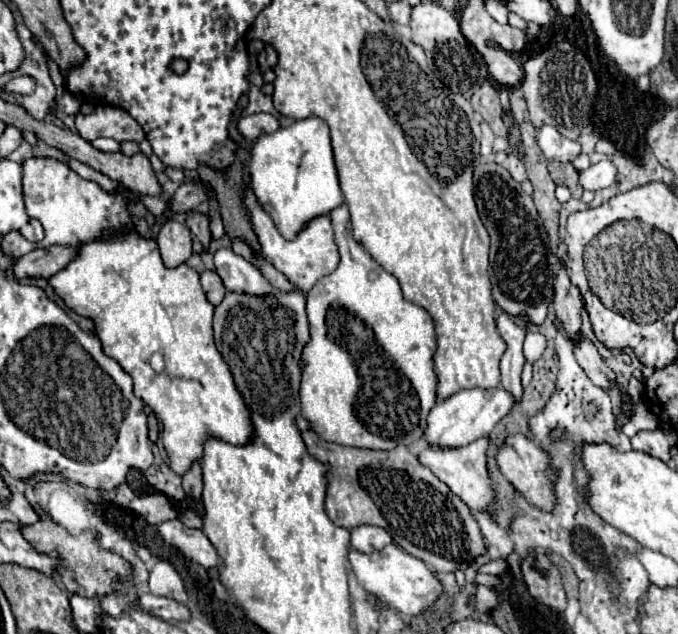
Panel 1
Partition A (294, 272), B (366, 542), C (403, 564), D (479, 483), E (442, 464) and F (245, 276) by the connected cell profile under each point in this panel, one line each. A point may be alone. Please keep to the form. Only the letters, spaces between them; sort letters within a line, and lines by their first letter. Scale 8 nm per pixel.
A
B
C
D E
F

